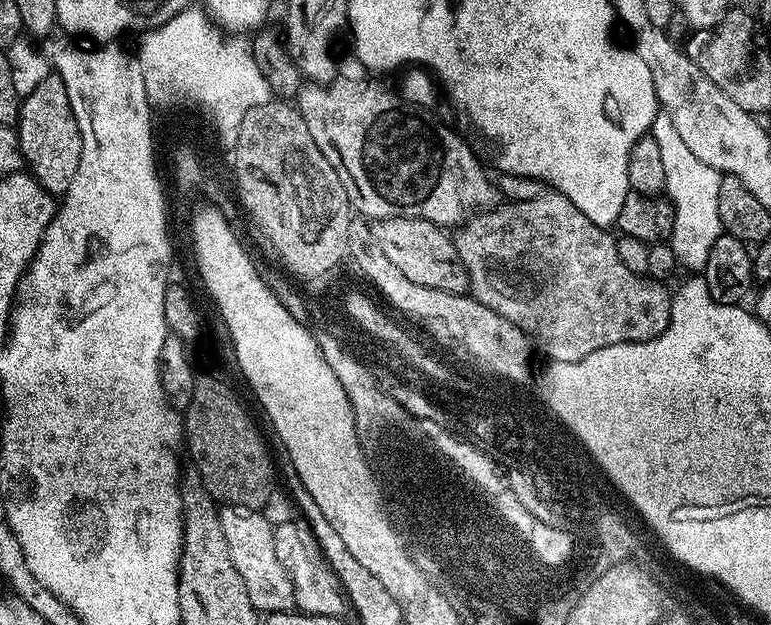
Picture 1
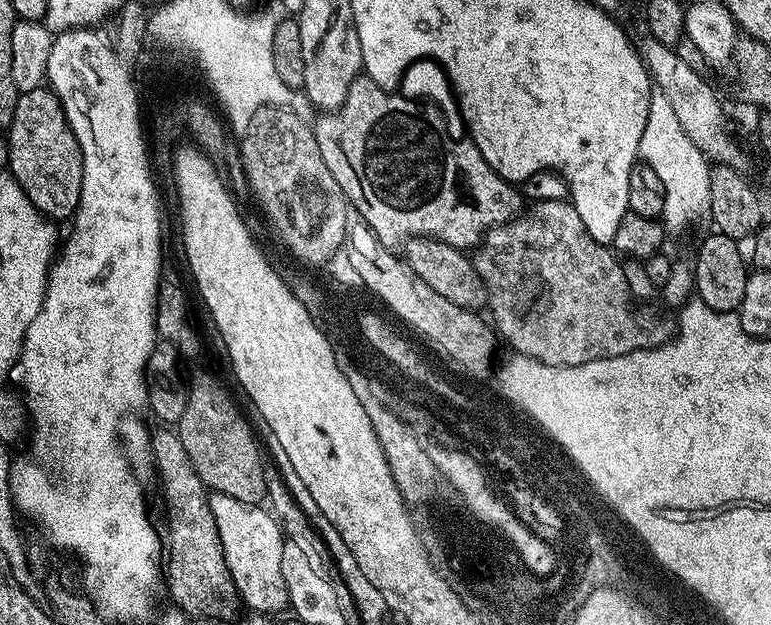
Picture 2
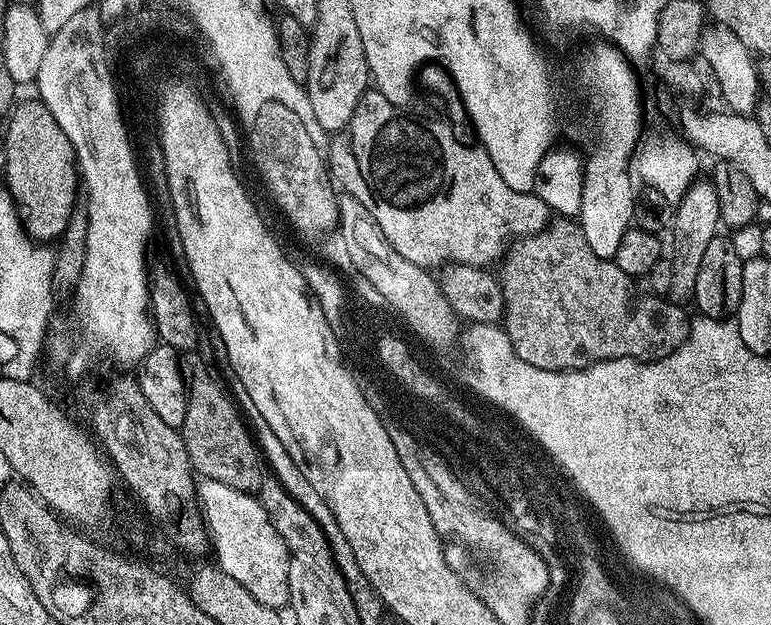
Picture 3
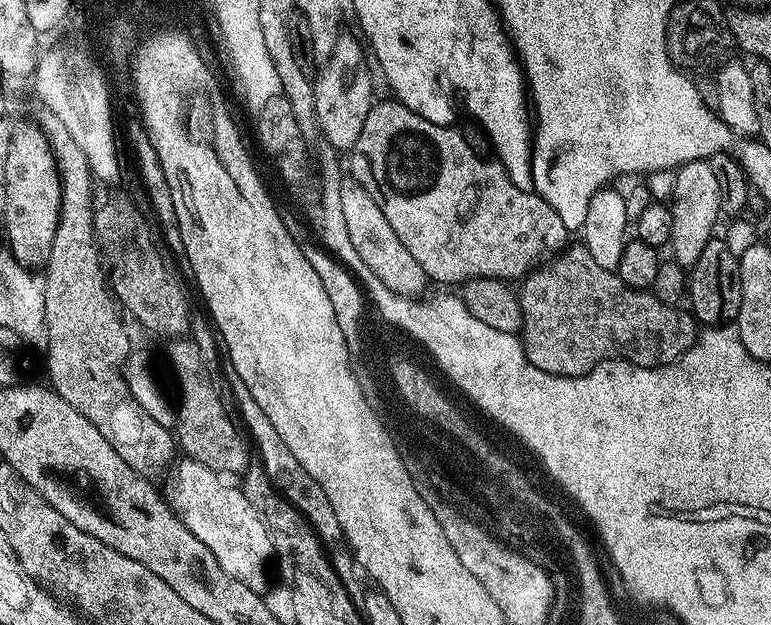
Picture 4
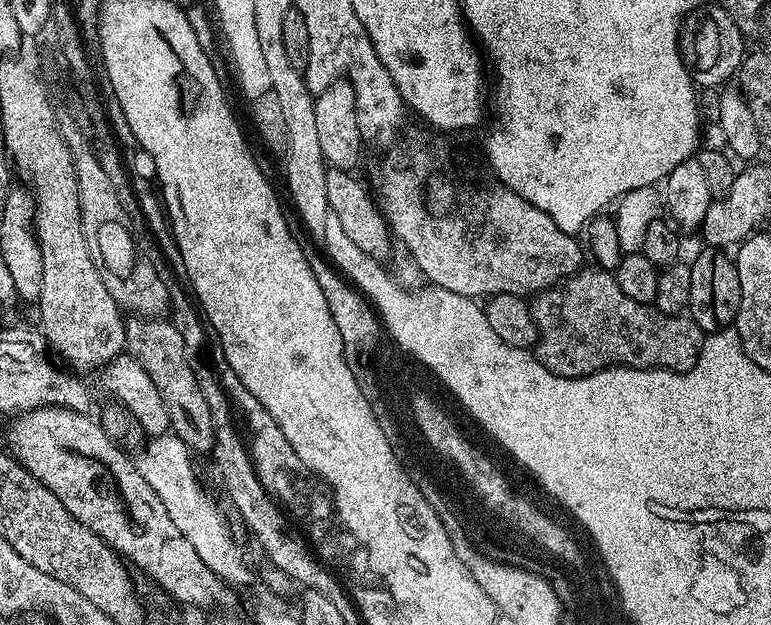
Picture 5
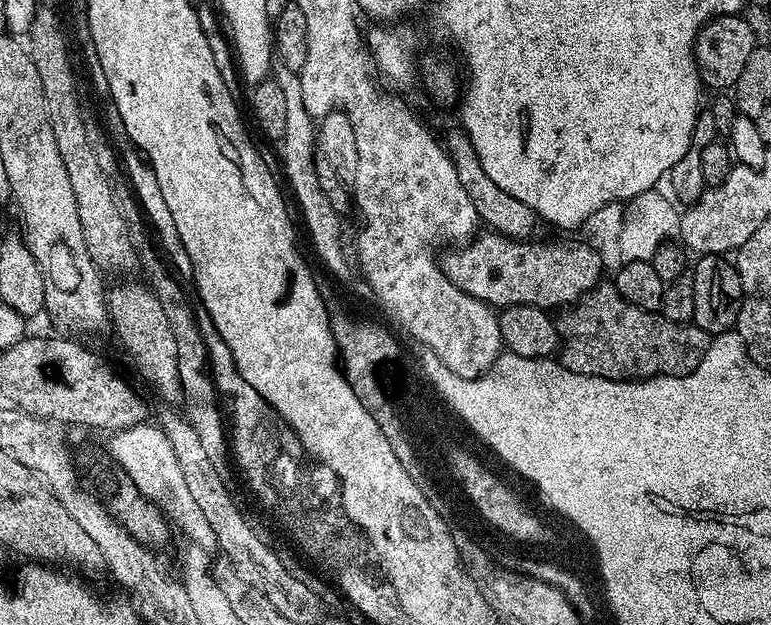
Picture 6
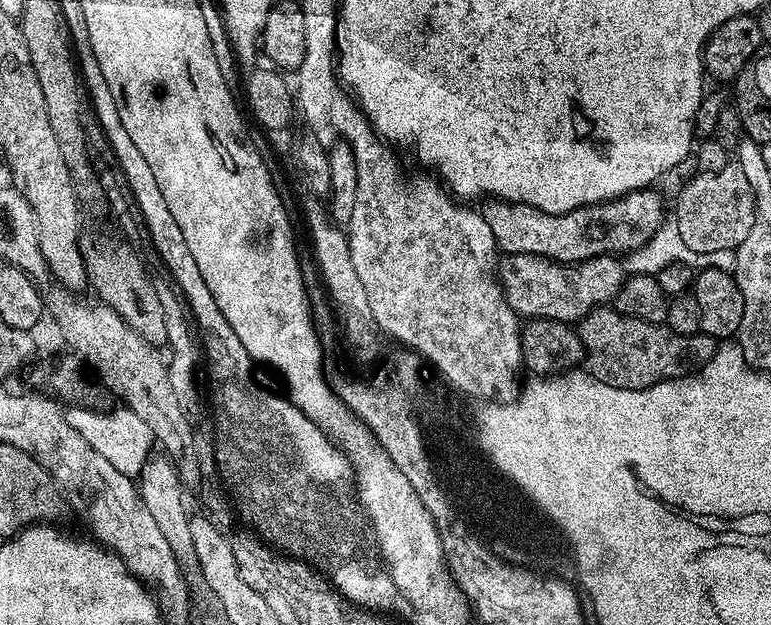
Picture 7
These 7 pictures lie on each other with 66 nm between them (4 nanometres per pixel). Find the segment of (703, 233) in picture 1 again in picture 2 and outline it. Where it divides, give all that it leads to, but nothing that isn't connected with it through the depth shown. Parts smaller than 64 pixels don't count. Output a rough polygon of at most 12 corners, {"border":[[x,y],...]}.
{"border":[[653,87],[641,161],[662,181],[678,234],[708,212],[711,165]]}

